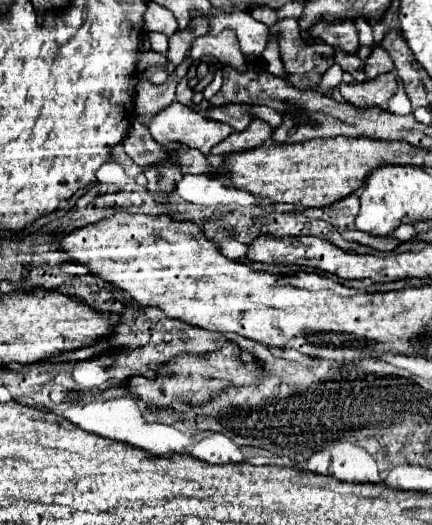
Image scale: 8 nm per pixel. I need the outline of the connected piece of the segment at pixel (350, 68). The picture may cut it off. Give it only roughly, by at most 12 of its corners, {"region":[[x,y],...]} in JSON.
{"region":[[334,48],[334,62],[354,80],[366,80],[364,62],[356,54]]}

